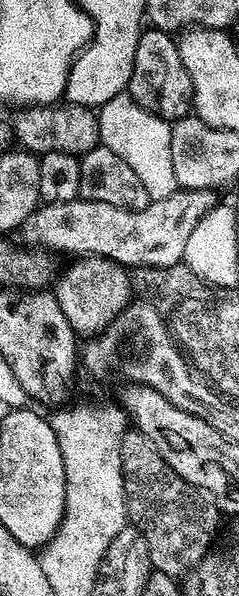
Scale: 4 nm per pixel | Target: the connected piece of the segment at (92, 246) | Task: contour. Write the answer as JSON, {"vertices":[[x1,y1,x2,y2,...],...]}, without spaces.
{"vertices":[[214,187,210,188,184,188,177,190,173,194,164,196,162,198,155,198,148,203,147,207,140,208,138,210,124,210,113,206,112,204,106,204,105,202,97,202,96,200,84,200,82,198,76,198,65,202,64,204,43,204,42,207,36,211,33,217,33,225,35,224,35,232,48,244,51,248,56,248,59,252,79,252,75,254,90,254,93,256,102,256,104,260,113,260,116,264,124,266,133,266,136,264,154,265,161,267,171,267,174,264,180,263,185,254,185,242,189,242,189,234,193,234,193,226,197,226,197,222,201,222,201,218,205,218,205,214,209,214,209,210,213,210,219,203,219,196]]}

